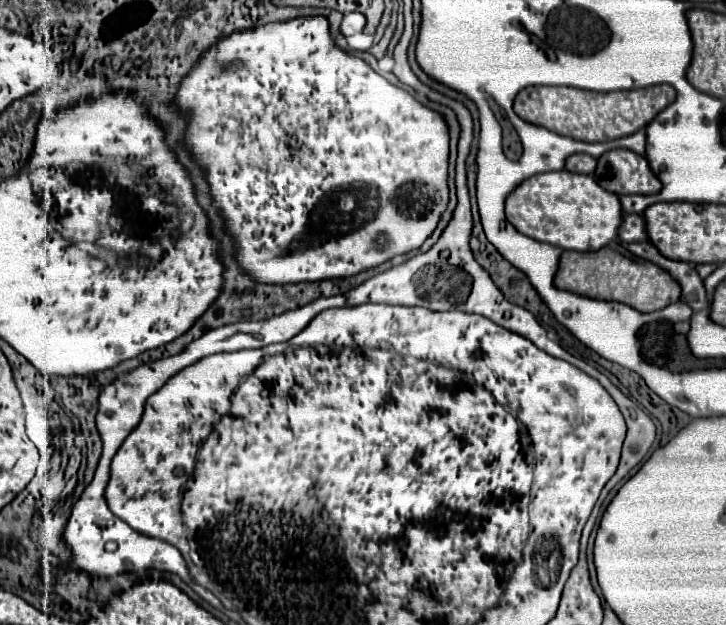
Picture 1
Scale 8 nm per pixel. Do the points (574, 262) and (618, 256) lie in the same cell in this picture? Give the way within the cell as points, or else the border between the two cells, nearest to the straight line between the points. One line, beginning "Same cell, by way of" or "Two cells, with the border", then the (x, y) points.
Same cell, by way of (597, 263)

